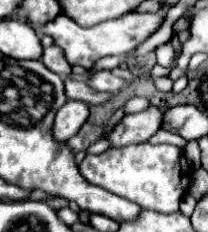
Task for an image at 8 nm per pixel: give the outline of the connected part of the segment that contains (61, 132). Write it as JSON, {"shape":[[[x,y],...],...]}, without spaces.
{"shape":[[[66,101],[64,107],[56,113],[54,121],[54,139],[56,141],[68,141],[72,135],[78,133],[78,129],[86,123],[90,115],[90,105],[84,101]]]}

